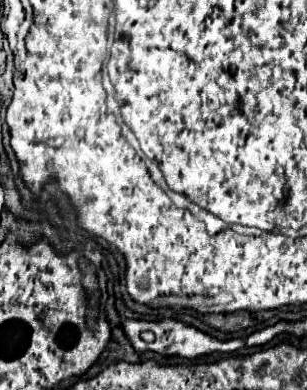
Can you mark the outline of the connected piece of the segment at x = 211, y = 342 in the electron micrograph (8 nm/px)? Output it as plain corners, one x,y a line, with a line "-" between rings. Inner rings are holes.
131,319
131,321
125,321
123,323
125,327
125,333
127,337
131,339
133,347
137,351
155,351
155,353
161,353
161,355
179,355
179,357
187,357
187,359
195,359
199,355
207,355
207,353
233,353
237,349
241,349
245,343
241,339
227,339
227,341
219,341
215,339
213,335
205,333
205,331
199,331
197,327
189,325
189,323
183,323
183,321
177,321
177,319
161,319
161,321
139,321
139,319
-
143,331
153,331
155,333
155,341
151,343
145,343
141,339
141,333
-
143,347
143,349
141,349

